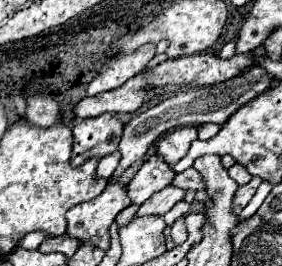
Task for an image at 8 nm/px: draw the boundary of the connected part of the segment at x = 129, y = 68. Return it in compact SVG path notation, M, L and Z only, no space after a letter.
M148 43L138 47L134 53L128 53L126 57L114 57L112 61L108 61L106 69L88 85L86 95L98 95L122 87L128 79L138 75L154 55L156 55L156 45Z

